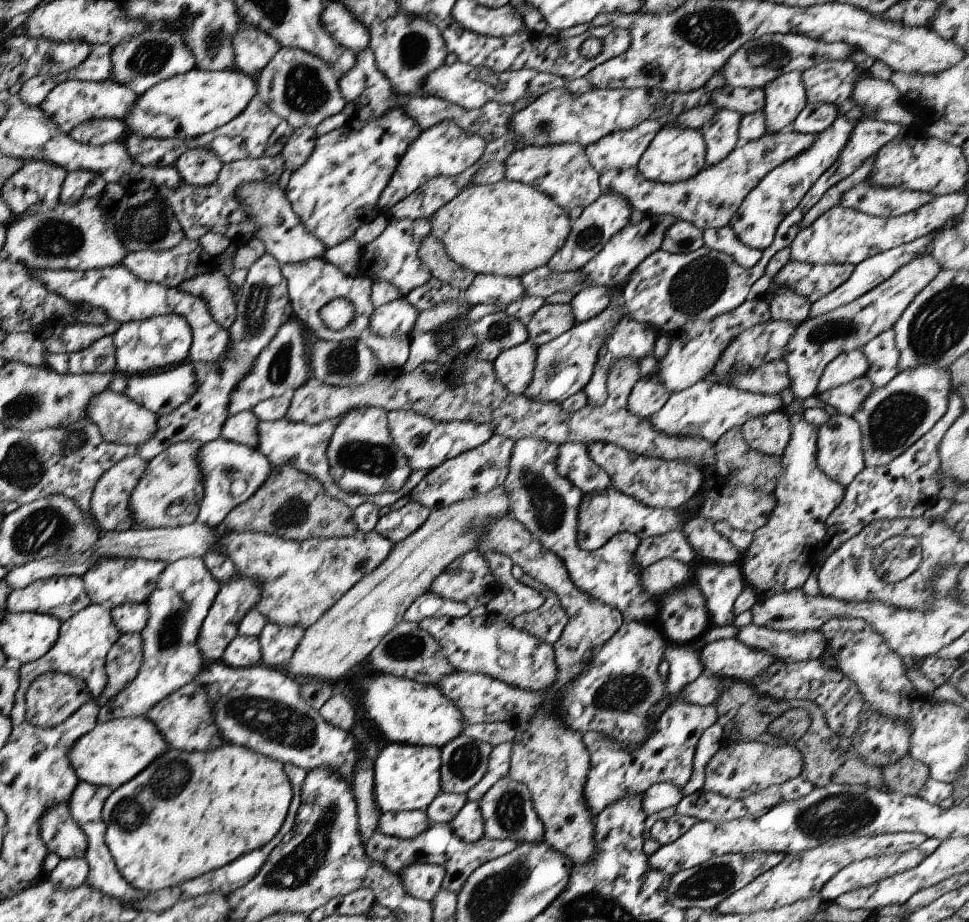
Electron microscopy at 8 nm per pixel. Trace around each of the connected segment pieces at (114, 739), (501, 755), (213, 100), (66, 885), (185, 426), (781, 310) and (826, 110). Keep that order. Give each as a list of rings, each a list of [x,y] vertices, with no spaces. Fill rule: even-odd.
[[[126,717],[97,724],[81,736],[69,752],[72,768],[80,781],[109,786],[115,791],[168,750],[168,744],[157,726],[148,717]]]
[[[505,742],[496,745],[489,757],[487,770],[485,775],[467,792],[468,801],[476,801],[477,803],[491,789],[493,784],[496,784],[501,778],[508,776],[509,768],[511,767],[510,750],[513,743]]]
[[[194,67],[184,74],[157,82],[146,92],[137,95],[134,106],[124,120],[127,134],[151,139],[196,141],[199,136],[236,118],[256,94],[256,77],[244,75],[239,69],[205,71]]]
[[[85,858],[57,859],[56,865],[47,874],[47,878],[53,882],[56,888],[67,891],[86,883],[89,872],[89,864]]]
[[[271,254],[257,260],[247,272],[246,280],[241,288],[242,293],[236,300],[237,315],[232,326],[227,326],[229,332],[229,349],[212,362],[192,362],[197,376],[197,391],[169,415],[162,415],[157,420],[157,433],[143,445],[137,446],[132,451],[138,453],[144,460],[151,461],[170,444],[194,439],[206,444],[220,438],[220,431],[224,421],[229,417],[229,402],[234,387],[250,372],[257,356],[266,348],[278,329],[288,320],[295,318],[292,305],[290,304],[287,280],[281,273],[280,264]]]
[[[773,282],[768,290],[766,301],[769,304],[772,319],[803,323],[811,309],[807,298],[796,294],[795,291],[776,287]]]
[[[808,103],[790,128],[801,133],[819,134],[825,131],[839,115],[834,103]]]

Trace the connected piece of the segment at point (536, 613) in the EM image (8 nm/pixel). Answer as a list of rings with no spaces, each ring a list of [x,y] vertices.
[[[514,565],[511,571],[516,580],[537,590],[545,598],[544,604],[536,610],[516,615],[512,620],[513,625],[542,642],[553,645],[560,638],[569,619],[560,599],[555,592],[528,576],[518,565]]]

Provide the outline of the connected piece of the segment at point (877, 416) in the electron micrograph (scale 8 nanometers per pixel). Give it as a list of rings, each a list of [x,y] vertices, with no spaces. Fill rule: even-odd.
[[[935,365],[906,369],[866,397],[852,416],[860,425],[866,467],[886,466],[922,438],[946,414],[952,392],[949,374],[949,369]]]

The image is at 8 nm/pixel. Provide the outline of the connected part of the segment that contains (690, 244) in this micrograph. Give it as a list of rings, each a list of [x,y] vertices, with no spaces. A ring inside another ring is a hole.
[[[677,220],[664,237],[661,248],[669,253],[688,253],[704,245],[703,230],[688,221]]]

